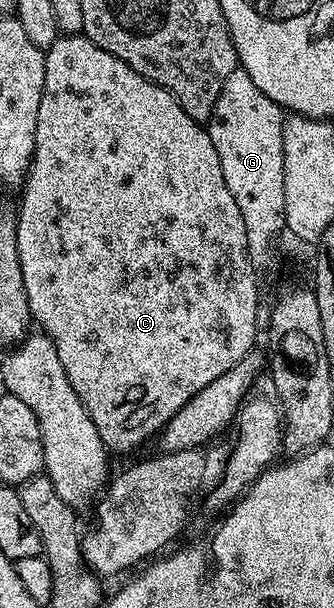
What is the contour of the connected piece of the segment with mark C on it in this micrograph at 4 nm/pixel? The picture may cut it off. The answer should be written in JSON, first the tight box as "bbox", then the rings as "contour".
{"bbox":[17,34,261,452],"contour":[[[61,34],[57,41],[45,52],[45,73],[43,74],[43,98],[39,102],[39,118],[35,130],[35,146],[33,147],[33,160],[29,164],[29,171],[25,177],[23,187],[20,189],[21,204],[17,208],[17,245],[19,246],[19,262],[23,266],[23,286],[27,290],[27,302],[29,303],[29,315],[32,323],[37,324],[40,331],[55,346],[59,354],[59,362],[63,362],[63,370],[67,370],[67,378],[71,378],[71,386],[75,386],[75,394],[79,394],[79,402],[91,414],[91,422],[99,430],[99,438],[103,438],[106,449],[117,452],[129,452],[132,448],[140,446],[144,440],[152,441],[160,433],[161,428],[180,410],[207,386],[207,382],[215,382],[219,374],[227,374],[231,366],[235,366],[246,356],[254,351],[257,340],[257,307],[261,304],[261,296],[257,293],[258,269],[254,268],[249,251],[247,250],[247,226],[243,226],[243,214],[239,214],[239,206],[235,206],[235,198],[231,198],[231,190],[227,190],[227,182],[223,182],[223,166],[219,166],[219,154],[215,154],[215,142],[211,142],[209,129],[202,121],[191,118],[183,106],[163,86],[143,78],[127,62],[115,58],[115,54],[107,54],[95,42],[91,42],[84,34]]]}

